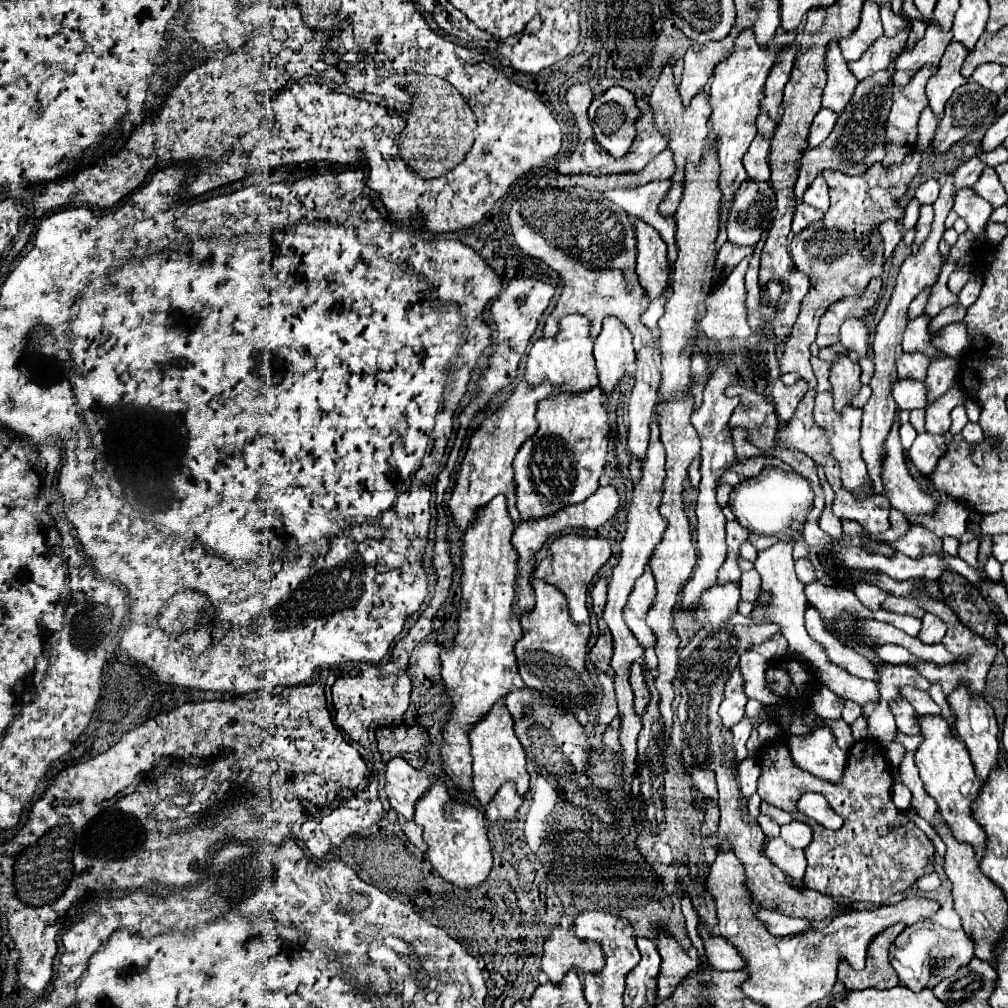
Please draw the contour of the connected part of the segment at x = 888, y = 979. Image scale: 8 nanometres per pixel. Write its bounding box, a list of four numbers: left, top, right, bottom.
[838,923,904,991]

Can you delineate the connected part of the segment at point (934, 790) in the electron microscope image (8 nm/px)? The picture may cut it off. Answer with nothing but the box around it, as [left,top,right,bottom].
[914,715,986,851]

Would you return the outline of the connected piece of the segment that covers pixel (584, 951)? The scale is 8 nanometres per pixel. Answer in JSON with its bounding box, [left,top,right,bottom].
[542,927,604,983]

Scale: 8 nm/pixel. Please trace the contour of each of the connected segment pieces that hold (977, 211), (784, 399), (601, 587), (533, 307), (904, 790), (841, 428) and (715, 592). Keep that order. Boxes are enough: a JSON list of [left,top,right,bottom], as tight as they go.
[[954,189,992,237],[772,378,806,421],[590,579,608,613],[490,279,554,383],[892,783,911,813],[814,393,870,497],[696,583,740,625]]

